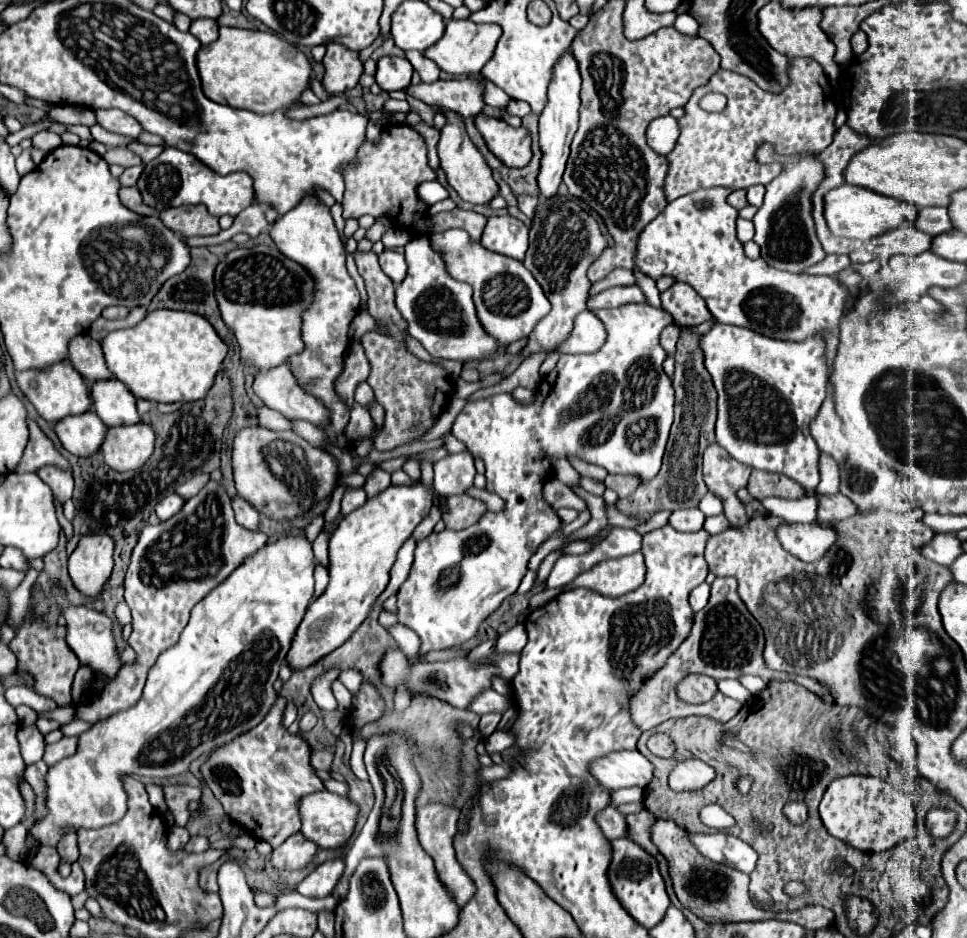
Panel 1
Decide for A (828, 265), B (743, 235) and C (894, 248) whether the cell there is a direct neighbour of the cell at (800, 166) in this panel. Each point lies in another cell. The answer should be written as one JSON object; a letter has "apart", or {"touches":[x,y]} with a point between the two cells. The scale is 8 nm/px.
{"A":{"touches":[815,263]},"B":{"touches":[752,223]},"C":"apart"}

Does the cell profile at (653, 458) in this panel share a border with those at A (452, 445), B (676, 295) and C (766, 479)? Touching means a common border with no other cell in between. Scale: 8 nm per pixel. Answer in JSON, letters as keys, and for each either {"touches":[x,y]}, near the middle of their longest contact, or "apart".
{"A":{"touches":[458,439]},"B":{"touches":[669,313]},"C":"apart"}

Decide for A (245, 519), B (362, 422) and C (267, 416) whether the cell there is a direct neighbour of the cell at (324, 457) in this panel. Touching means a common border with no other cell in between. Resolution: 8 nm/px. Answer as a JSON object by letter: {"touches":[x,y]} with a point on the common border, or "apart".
{"A":{"touches":[249,502]},"B":"apart","C":{"touches":[273,430]}}

